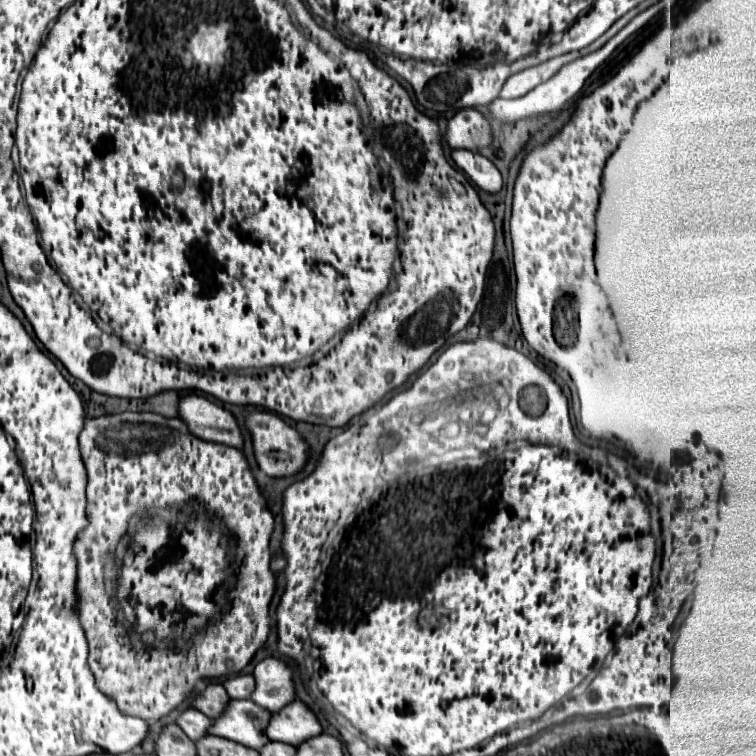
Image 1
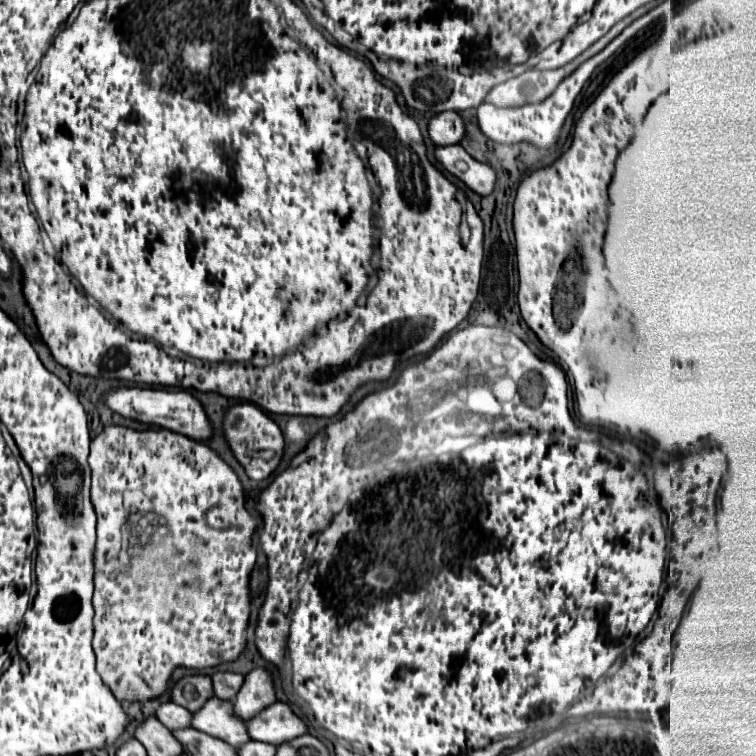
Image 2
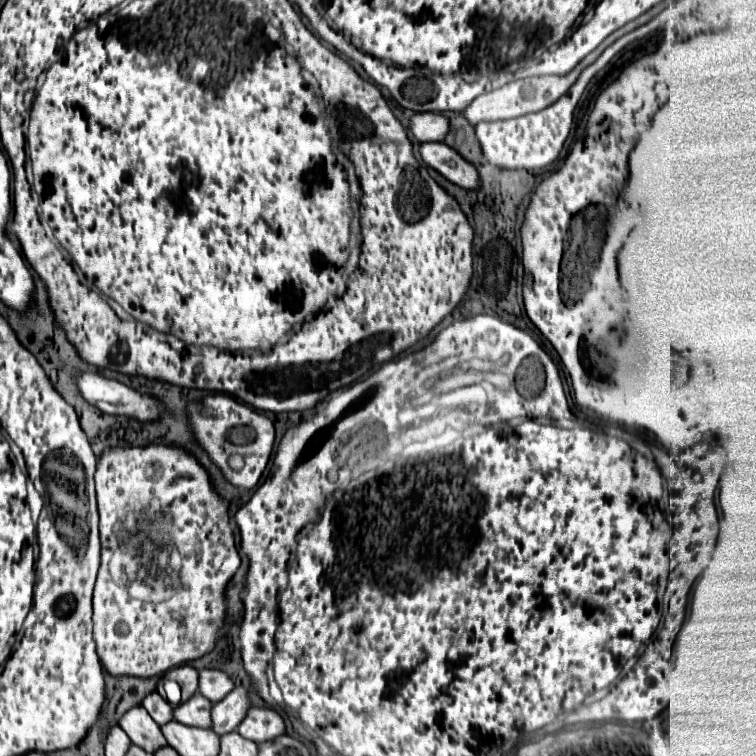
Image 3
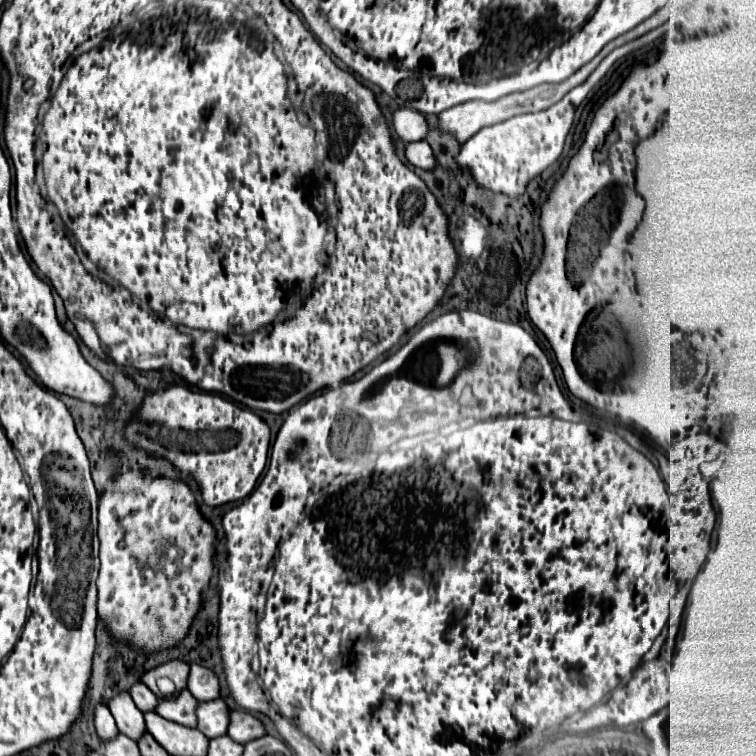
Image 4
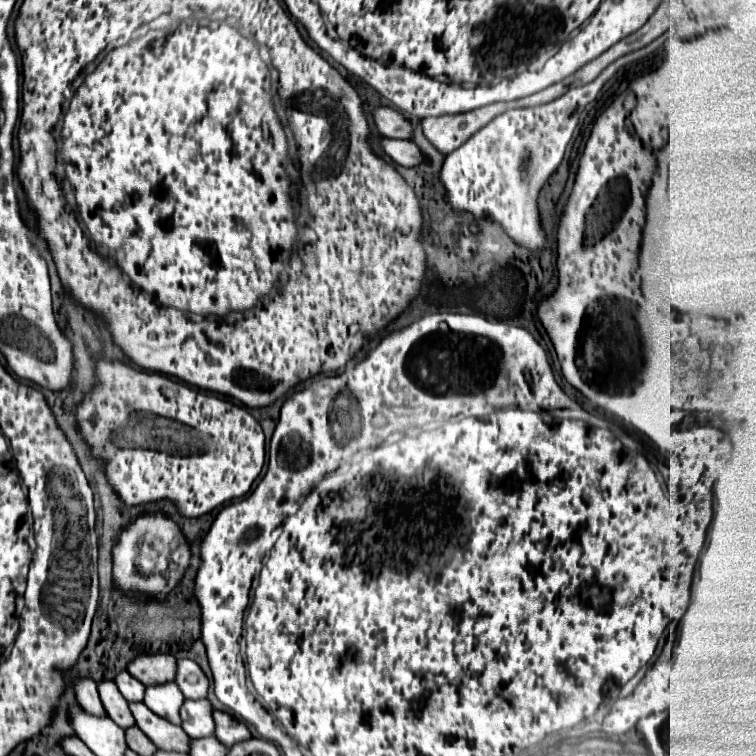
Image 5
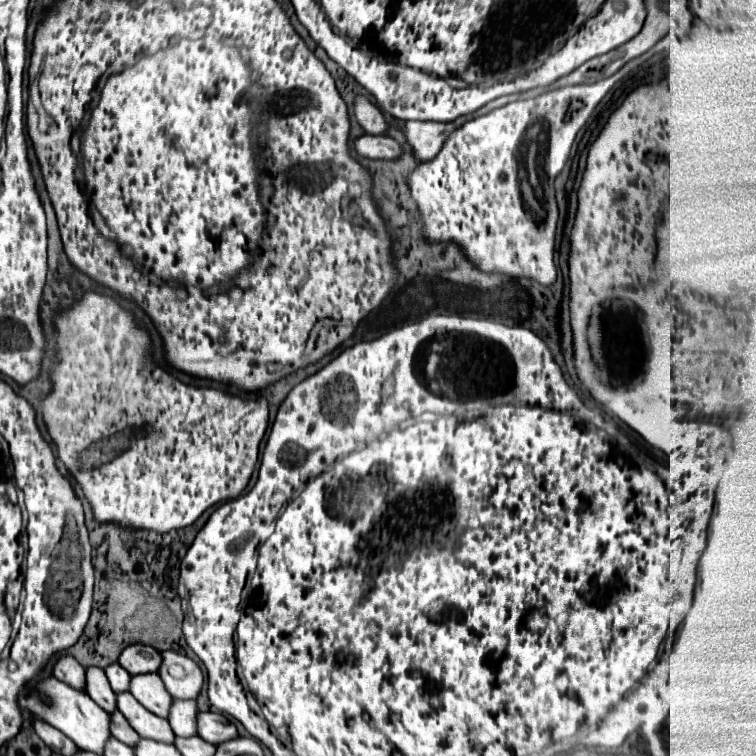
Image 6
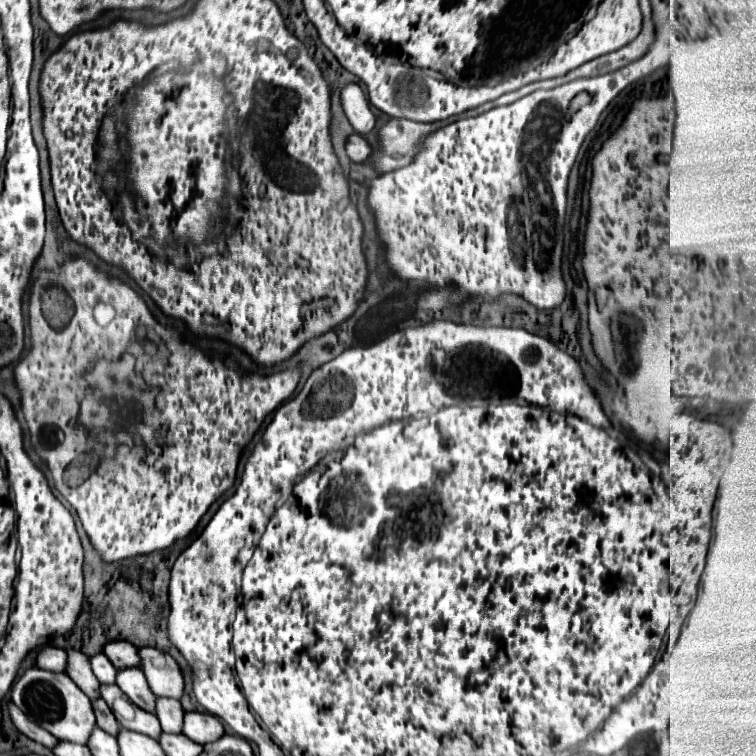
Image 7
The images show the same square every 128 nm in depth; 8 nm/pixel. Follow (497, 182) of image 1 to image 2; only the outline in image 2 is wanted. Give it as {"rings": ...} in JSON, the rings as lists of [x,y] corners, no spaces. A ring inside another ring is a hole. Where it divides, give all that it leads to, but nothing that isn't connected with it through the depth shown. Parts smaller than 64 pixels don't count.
{"rings":[[[454,144],[454,146],[440,146],[434,150],[434,158],[444,166],[446,172],[462,180],[470,190],[474,190],[480,196],[486,196],[494,188],[496,174],[488,164],[482,164],[468,156],[468,152]]]}

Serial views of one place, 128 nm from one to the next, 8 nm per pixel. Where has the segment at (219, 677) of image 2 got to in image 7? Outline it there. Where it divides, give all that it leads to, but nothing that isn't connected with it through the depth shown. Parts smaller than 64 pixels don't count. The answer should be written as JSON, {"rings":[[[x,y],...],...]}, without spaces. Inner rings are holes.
{"rings":[[[138,648],[138,652],[140,668],[148,680],[150,690],[156,696],[180,698],[184,690],[184,680],[176,660],[170,654],[160,652],[156,648]]]}

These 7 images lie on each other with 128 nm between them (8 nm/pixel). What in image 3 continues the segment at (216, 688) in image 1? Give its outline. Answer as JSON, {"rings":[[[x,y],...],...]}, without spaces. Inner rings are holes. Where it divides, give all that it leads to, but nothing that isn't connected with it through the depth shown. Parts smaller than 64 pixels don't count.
{"rings":[[[176,666],[172,668],[166,678],[172,678],[182,688],[182,702],[186,702],[198,688],[198,670],[192,666]]]}

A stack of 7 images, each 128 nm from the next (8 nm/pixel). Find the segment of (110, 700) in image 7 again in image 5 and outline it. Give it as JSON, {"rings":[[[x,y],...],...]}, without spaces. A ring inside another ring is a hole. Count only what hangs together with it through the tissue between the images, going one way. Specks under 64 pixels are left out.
{"rings":[[[130,702],[130,712],[136,718],[136,726],[140,726],[140,730],[154,742],[156,748],[188,752],[190,738],[180,726],[156,716],[142,702]]]}

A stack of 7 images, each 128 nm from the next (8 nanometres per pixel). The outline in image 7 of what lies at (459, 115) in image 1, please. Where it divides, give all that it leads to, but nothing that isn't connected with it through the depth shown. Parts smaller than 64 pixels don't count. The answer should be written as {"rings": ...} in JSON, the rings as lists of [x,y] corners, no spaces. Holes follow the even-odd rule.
{"rings":[[[346,84],[340,92],[340,102],[344,108],[344,114],[348,116],[350,124],[358,134],[366,134],[374,128],[376,120],[370,110],[370,104],[358,84]]]}

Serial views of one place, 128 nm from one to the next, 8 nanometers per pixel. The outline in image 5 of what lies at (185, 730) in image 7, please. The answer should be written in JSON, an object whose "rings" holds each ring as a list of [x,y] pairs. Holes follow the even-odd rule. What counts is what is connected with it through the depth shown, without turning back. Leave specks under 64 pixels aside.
{"rings":[[[218,710],[212,716],[214,716],[214,724],[216,724],[214,736],[224,746],[230,748],[236,742],[242,742],[242,740],[250,738],[250,730],[248,730],[248,726],[240,718],[236,718],[236,716],[228,714],[228,712],[218,712]]]}

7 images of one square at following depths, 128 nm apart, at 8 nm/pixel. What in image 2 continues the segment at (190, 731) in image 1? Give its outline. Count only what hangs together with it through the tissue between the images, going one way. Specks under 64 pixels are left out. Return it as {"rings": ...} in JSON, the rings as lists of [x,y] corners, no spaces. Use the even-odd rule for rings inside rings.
{"rings":[[[162,702],[154,714],[168,730],[178,730],[190,726],[190,712],[174,702]]]}

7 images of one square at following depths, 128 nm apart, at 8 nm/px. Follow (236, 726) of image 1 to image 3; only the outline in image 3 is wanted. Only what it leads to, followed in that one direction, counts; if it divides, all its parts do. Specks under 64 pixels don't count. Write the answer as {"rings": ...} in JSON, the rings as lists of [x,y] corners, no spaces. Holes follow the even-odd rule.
{"rings":[[[196,692],[188,702],[174,706],[174,720],[184,726],[210,728],[210,708],[212,702]]]}

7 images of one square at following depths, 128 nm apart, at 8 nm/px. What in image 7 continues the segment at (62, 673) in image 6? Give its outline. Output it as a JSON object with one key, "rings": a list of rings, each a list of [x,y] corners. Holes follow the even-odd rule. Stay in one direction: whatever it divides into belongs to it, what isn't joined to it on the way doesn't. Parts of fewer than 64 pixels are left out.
{"rings":[[[44,646],[36,654],[36,666],[50,672],[64,672],[66,670],[66,652],[62,648]]]}

